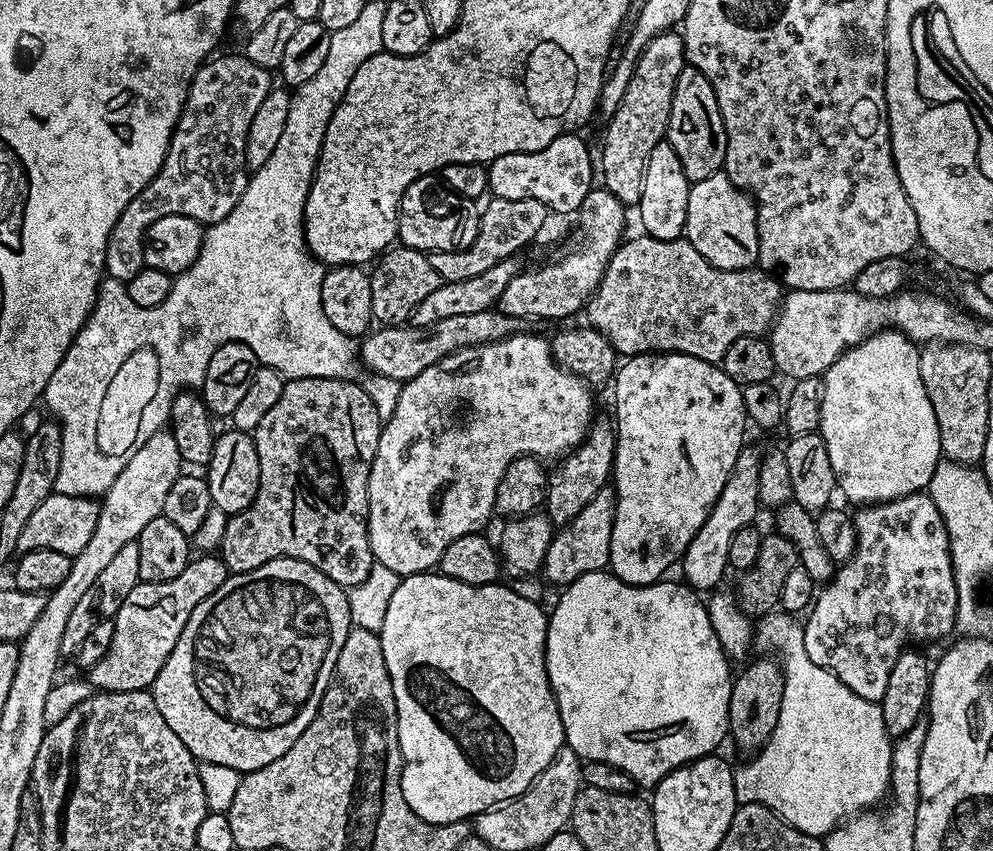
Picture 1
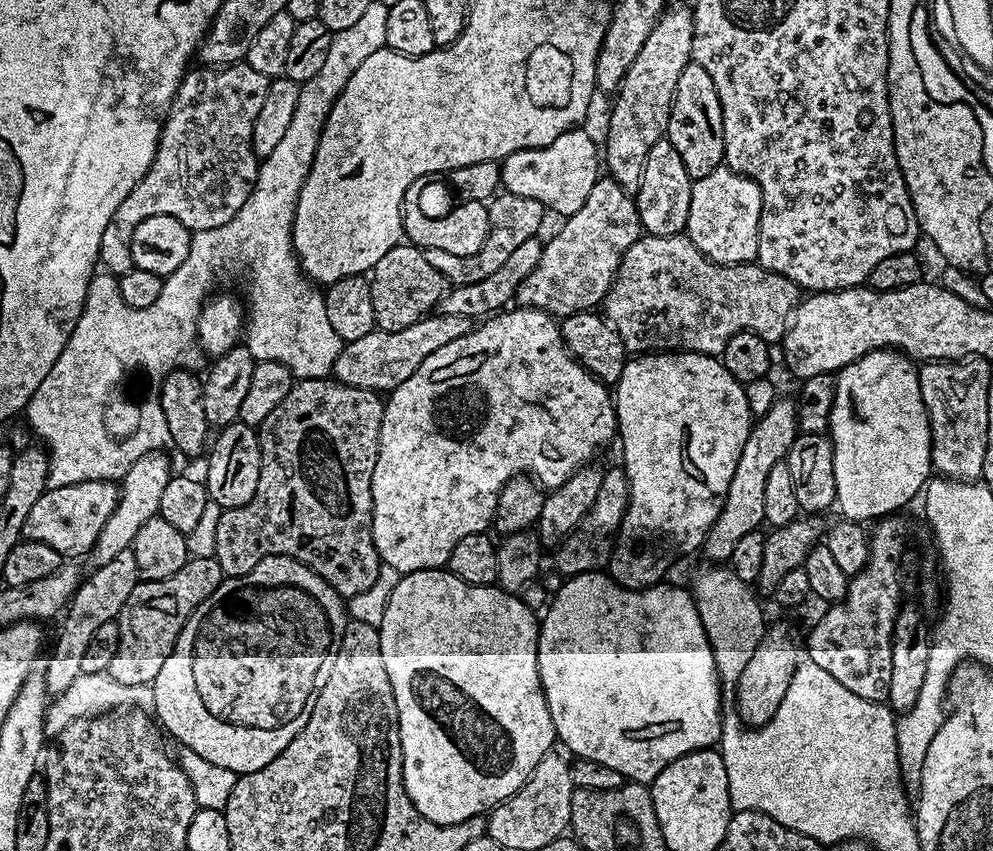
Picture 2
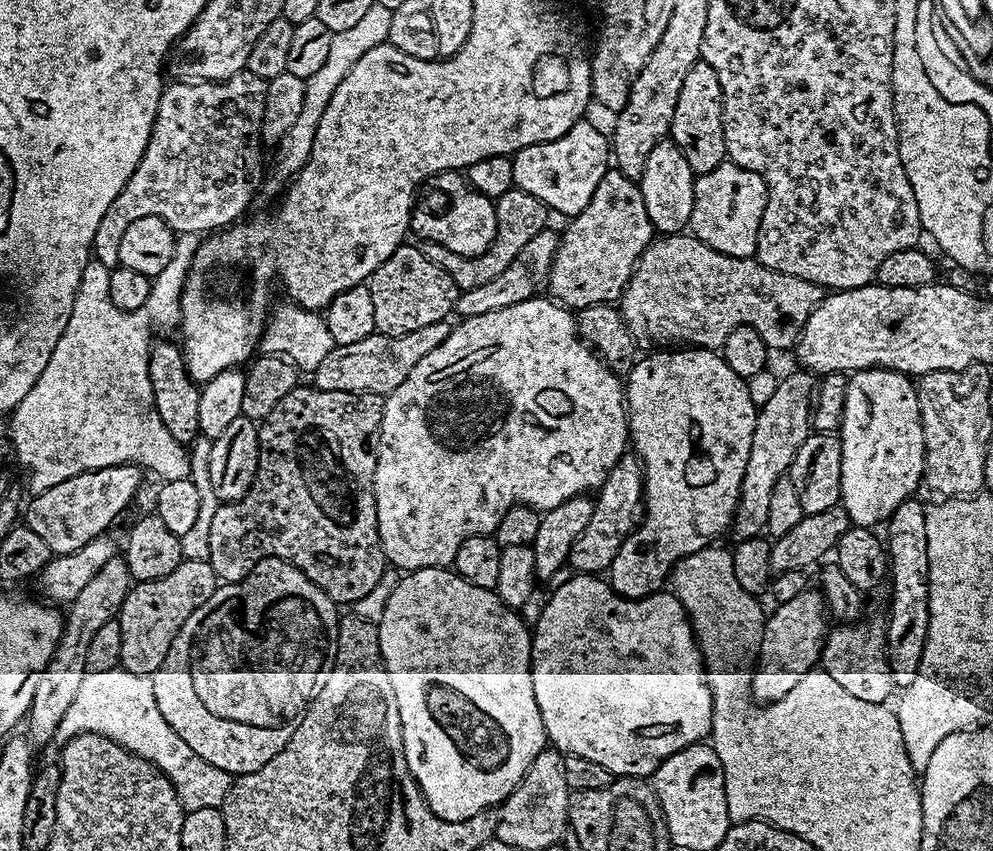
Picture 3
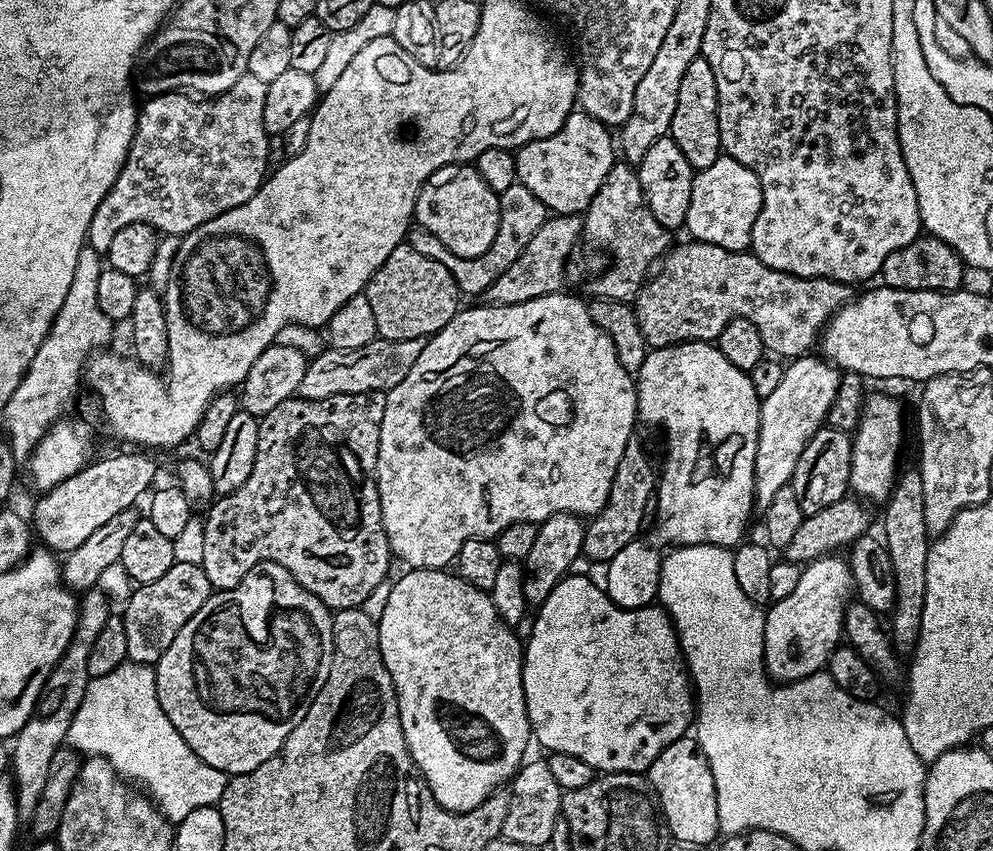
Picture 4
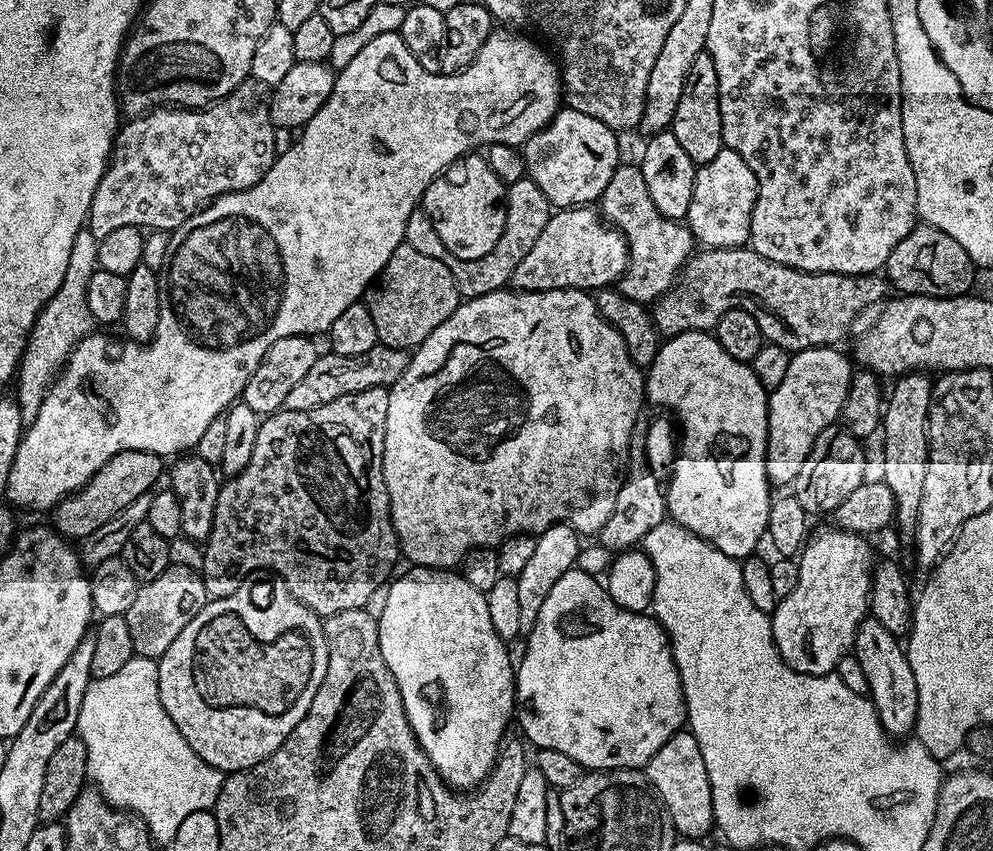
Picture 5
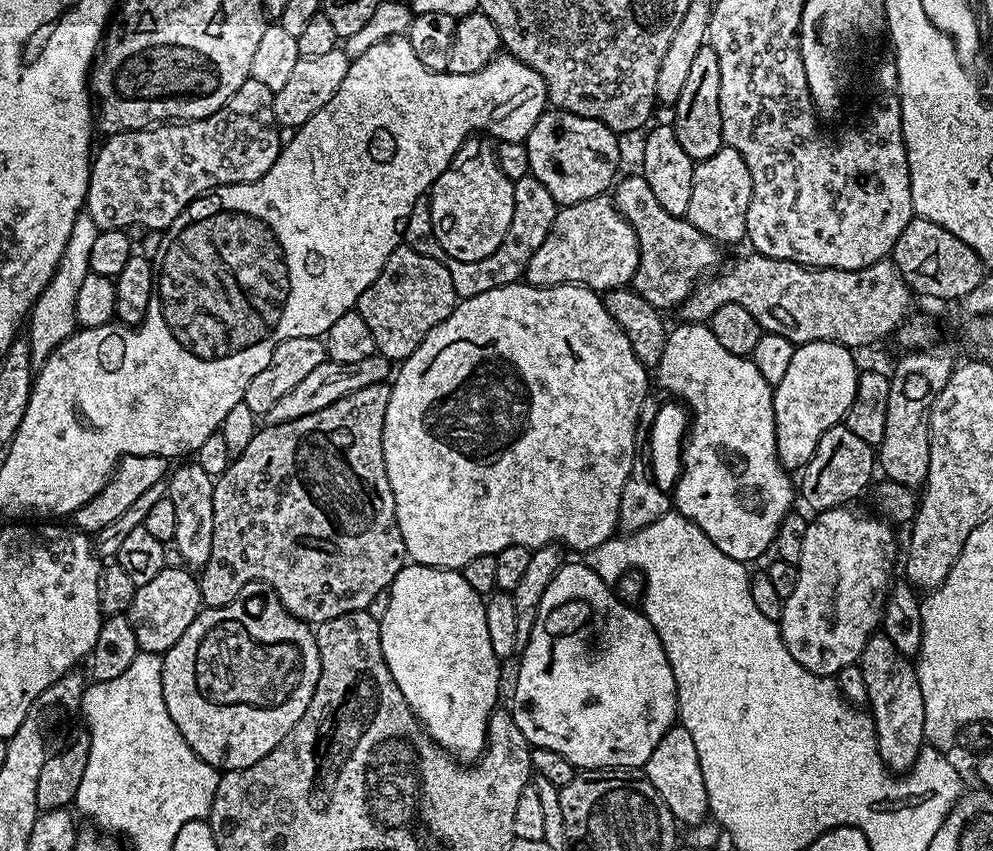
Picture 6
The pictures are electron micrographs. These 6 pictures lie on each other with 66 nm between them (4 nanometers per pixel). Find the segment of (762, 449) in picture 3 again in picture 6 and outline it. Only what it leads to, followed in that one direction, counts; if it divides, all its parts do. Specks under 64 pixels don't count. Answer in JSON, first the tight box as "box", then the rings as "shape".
{"box":[772,342,860,470],"shape":[[[810,342],[799,345],[794,350],[794,358],[790,358],[790,367],[782,377],[782,382],[778,382],[772,389],[776,456],[785,470],[805,468],[814,450],[818,450],[818,438],[822,438],[822,434],[826,434],[826,430],[830,430],[835,424],[841,423],[844,415],[850,410],[850,402],[854,402],[860,377],[856,360],[852,356],[855,356],[853,349],[838,342]]]}

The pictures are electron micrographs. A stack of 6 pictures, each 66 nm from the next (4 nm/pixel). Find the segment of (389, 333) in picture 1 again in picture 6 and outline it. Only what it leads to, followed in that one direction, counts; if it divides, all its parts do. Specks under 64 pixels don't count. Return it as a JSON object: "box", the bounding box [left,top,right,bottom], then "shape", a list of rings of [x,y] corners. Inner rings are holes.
{"box":[263,355,390,425],"shape":[[[374,355],[361,358],[358,362],[334,362],[325,359],[307,378],[302,378],[294,390],[289,390],[268,412],[263,413],[265,425],[294,422],[294,418],[306,418],[306,414],[314,414],[314,410],[326,410],[330,402],[338,402],[346,394],[354,394],[354,390],[366,390],[366,386],[385,383],[390,376],[390,362],[385,356]],[[389,368],[389,372],[388,372]],[[388,376],[388,377],[387,377]]]}

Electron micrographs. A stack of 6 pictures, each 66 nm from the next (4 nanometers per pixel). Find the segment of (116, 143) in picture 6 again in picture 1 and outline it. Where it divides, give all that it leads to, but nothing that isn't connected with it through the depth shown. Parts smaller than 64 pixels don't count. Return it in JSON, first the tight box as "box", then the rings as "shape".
{"box":[104,56,273,281],"shape":[[[220,56],[209,58],[201,64],[188,86],[188,97],[176,129],[172,131],[170,146],[166,150],[166,158],[158,170],[158,174],[145,188],[134,197],[122,210],[118,222],[114,222],[114,230],[110,230],[110,238],[106,242],[106,258],[104,271],[109,280],[128,281],[138,274],[144,266],[144,236],[158,222],[158,218],[166,218],[170,214],[182,214],[186,218],[194,218],[205,226],[216,224],[242,198],[248,185],[250,169],[246,162],[246,134],[250,134],[250,121],[254,118],[258,106],[266,99],[266,94],[272,91],[273,73],[267,68],[250,62],[247,56]]]}

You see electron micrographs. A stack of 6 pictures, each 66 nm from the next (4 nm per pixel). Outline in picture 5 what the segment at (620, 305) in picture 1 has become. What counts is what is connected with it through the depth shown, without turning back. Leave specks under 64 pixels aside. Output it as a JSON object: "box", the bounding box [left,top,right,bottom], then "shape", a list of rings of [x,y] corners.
{"box":[650,246,890,354],"shape":[[[748,246],[704,248],[684,263],[684,269],[676,277],[672,289],[651,305],[650,311],[657,332],[661,337],[667,338],[683,332],[708,332],[715,329],[718,318],[722,318],[726,310],[741,308],[746,310],[746,314],[754,314],[767,343],[777,344],[788,353],[795,354],[807,348],[827,348],[839,345],[841,343],[839,340],[851,330],[852,323],[867,308],[875,309],[889,295],[887,292],[890,292],[890,285],[880,274],[851,276],[829,272],[800,272],[797,268],[770,262],[759,256],[757,252],[753,252]]]}

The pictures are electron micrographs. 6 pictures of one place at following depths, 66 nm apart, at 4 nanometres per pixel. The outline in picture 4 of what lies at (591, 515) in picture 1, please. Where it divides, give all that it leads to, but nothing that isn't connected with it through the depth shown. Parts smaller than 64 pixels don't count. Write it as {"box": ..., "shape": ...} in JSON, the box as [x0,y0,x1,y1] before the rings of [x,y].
{"box":[584,438,658,562],"shape":[[[633,438],[622,450],[622,459],[618,462],[618,474],[614,474],[614,486],[610,486],[610,498],[599,514],[587,521],[584,529],[584,551],[593,562],[607,562],[620,553],[630,542],[641,535],[644,519],[649,519],[650,505],[656,495],[658,472],[648,461],[648,452],[639,444],[639,439]]]}

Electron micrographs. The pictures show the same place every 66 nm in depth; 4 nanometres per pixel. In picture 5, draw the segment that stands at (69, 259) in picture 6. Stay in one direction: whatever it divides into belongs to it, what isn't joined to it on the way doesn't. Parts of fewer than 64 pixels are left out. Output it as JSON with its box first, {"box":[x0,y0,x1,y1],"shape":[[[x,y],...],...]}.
{"box":[14,230,98,422],"shape":[[[87,230],[80,232],[78,238],[74,238],[74,247],[70,250],[70,266],[66,266],[66,278],[62,286],[58,286],[50,302],[46,302],[46,306],[36,316],[36,325],[28,337],[28,347],[20,360],[18,379],[14,384],[14,399],[20,403],[20,419],[24,422],[31,422],[36,417],[40,401],[48,393],[49,384],[56,379],[68,361],[68,356],[76,349],[76,344],[93,335],[94,321],[90,309],[86,307],[86,284],[96,273],[97,258],[98,241],[95,234]]]}

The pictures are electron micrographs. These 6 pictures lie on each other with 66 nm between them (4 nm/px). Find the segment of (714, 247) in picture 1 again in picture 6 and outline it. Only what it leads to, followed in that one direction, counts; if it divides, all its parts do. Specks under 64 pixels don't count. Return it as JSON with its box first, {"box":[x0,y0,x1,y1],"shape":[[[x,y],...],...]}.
{"box":[687,146,752,246],"shape":[[[721,146],[718,154],[699,161],[692,170],[692,185],[690,186],[690,206],[687,220],[702,234],[716,241],[721,246],[736,244],[747,237],[746,210],[750,206],[752,183],[750,170],[738,154],[738,150]]]}

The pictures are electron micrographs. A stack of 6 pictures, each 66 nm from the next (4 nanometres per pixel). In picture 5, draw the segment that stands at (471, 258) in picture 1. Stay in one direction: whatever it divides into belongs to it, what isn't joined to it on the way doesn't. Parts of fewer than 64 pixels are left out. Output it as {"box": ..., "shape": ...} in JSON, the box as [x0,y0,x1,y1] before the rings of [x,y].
{"box":[404,178,554,298],"shape":[[[527,178],[507,185],[504,205],[506,222],[502,230],[502,238],[498,238],[498,242],[491,244],[490,254],[477,260],[459,260],[456,256],[449,256],[442,238],[438,238],[436,227],[432,225],[423,210],[410,214],[404,231],[404,243],[414,246],[414,250],[427,254],[430,258],[438,258],[438,262],[442,262],[446,270],[454,274],[454,282],[458,286],[461,297],[471,298],[501,291],[511,281],[518,262],[522,262],[522,258],[526,258],[526,254],[534,250],[534,241],[538,239],[538,234],[542,234],[542,229],[546,227],[546,222],[552,217],[554,211],[546,194],[542,194],[542,190],[538,190],[536,183]]]}

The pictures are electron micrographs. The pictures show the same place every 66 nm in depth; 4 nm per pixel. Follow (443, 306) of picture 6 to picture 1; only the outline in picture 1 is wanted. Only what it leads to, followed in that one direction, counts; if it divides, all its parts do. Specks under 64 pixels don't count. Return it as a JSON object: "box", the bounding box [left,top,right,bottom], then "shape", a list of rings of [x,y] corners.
{"box":[370,247,442,326],"shape":[[[393,247],[375,261],[374,267],[376,269],[370,272],[370,306],[372,319],[380,326],[407,325],[418,302],[423,302],[442,283],[438,270],[430,266],[427,255],[413,248]]]}

